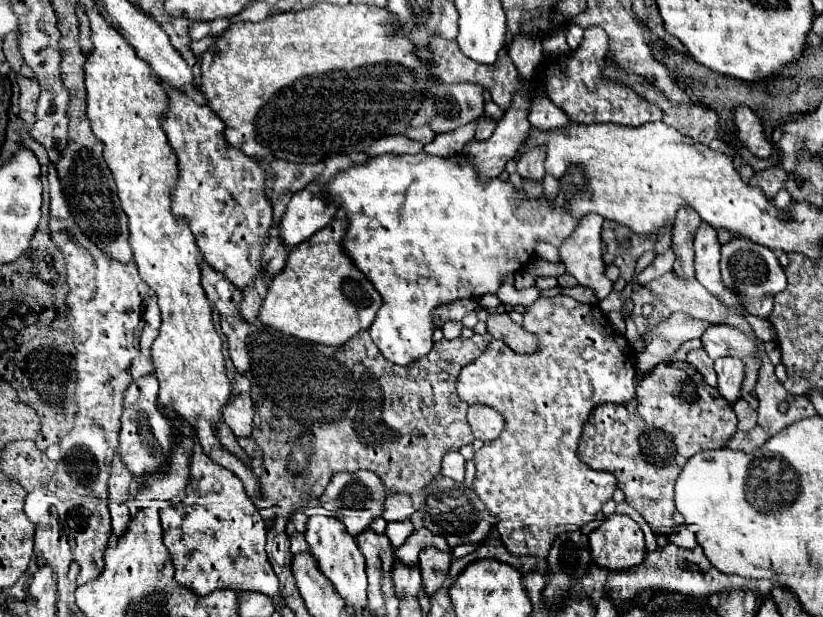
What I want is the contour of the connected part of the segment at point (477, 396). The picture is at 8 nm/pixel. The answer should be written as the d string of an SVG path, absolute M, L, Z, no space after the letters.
M568 295L536 299L526 307L522 327L538 339L538 349L534 353L522 355L504 345L504 341L492 339L484 353L460 371L456 389L458 397L468 405L482 403L504 417L500 437L484 443L482 449L476 451L474 491L494 517L506 519L498 523L498 533L510 553L548 557L554 537L564 531L580 529L582 523L592 521L602 505L612 499L616 489L614 475L590 469L578 459L576 447L582 427L594 407L602 403L628 403L634 397L636 351L612 329L598 305L580 303Z

